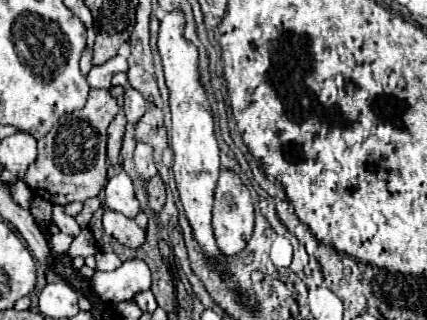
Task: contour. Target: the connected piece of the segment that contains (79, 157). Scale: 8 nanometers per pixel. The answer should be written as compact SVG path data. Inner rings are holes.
M92 89L84 109L60 117L50 133L40 139L38 159L22 175L32 193L56 205L96 197L106 183L106 129L116 113L118 105L108 89Z

